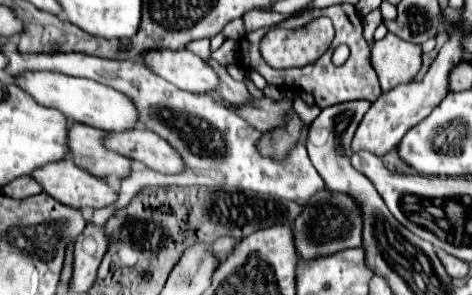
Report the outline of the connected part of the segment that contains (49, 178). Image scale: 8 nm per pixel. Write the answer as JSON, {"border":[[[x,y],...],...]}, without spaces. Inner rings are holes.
{"border":[[[71,159],[39,167],[31,177],[37,179],[53,199],[73,209],[101,209],[117,201],[117,191],[113,191],[105,179],[79,169]]]}

